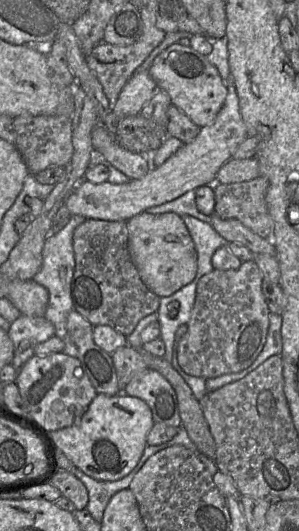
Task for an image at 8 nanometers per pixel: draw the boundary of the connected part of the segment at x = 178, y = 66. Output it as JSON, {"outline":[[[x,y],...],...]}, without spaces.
{"outline":[[[176,42],[162,51],[148,69],[157,88],[164,90],[170,97],[171,104],[182,111],[200,128],[211,124],[222,108],[227,96],[226,82],[207,57],[190,46]]]}

